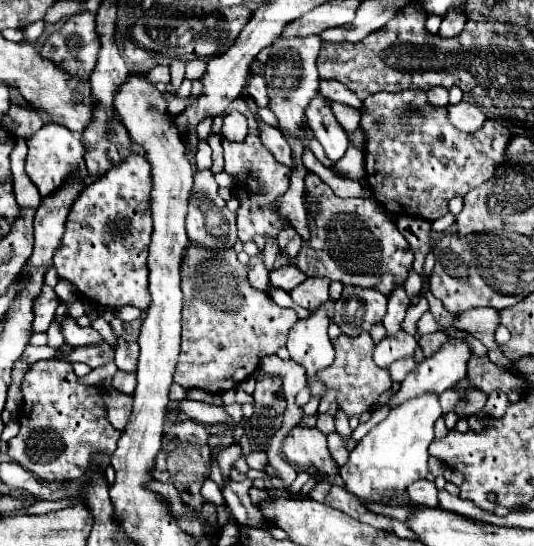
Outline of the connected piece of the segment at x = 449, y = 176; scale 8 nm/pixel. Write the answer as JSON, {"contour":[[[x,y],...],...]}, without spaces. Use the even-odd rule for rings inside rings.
{"contour":[[[409,90],[409,92],[399,92],[393,96],[371,96],[363,102],[361,110],[361,126],[365,130],[365,124],[379,120],[383,126],[377,130],[367,130],[365,132],[365,172],[367,172],[367,184],[371,186],[371,192],[375,200],[391,214],[397,216],[417,216],[423,220],[437,220],[443,214],[447,214],[447,204],[455,196],[465,196],[469,190],[475,186],[483,184],[485,180],[495,176],[495,170],[499,168],[499,162],[503,162],[505,154],[503,150],[507,148],[507,142],[511,140],[509,130],[495,130],[499,120],[489,120],[475,132],[467,134],[451,124],[447,124],[447,108],[433,108],[427,102],[427,92],[425,90]],[[407,106],[419,108],[425,112],[425,122],[421,128],[409,130],[409,126],[401,120]]]}

